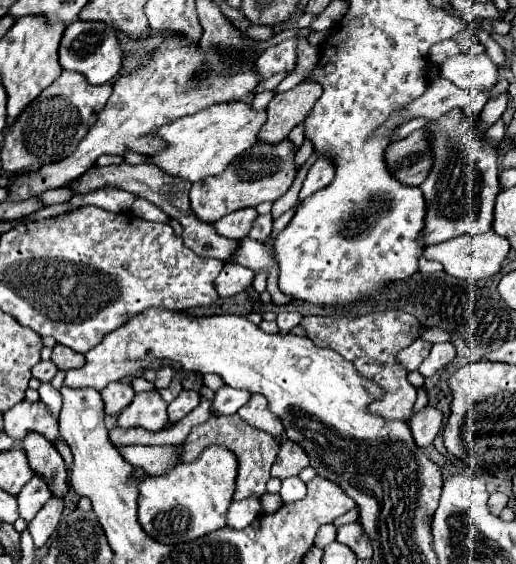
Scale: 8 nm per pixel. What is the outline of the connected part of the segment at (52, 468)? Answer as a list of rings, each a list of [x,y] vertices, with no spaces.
[[[26,433],[26,437],[22,439],[22,447],[28,455],[30,467],[50,483],[52,493],[56,497],[66,495],[68,491],[66,465],[60,453],[56,451],[56,447],[50,441],[46,441],[44,435],[38,435],[38,433]]]

